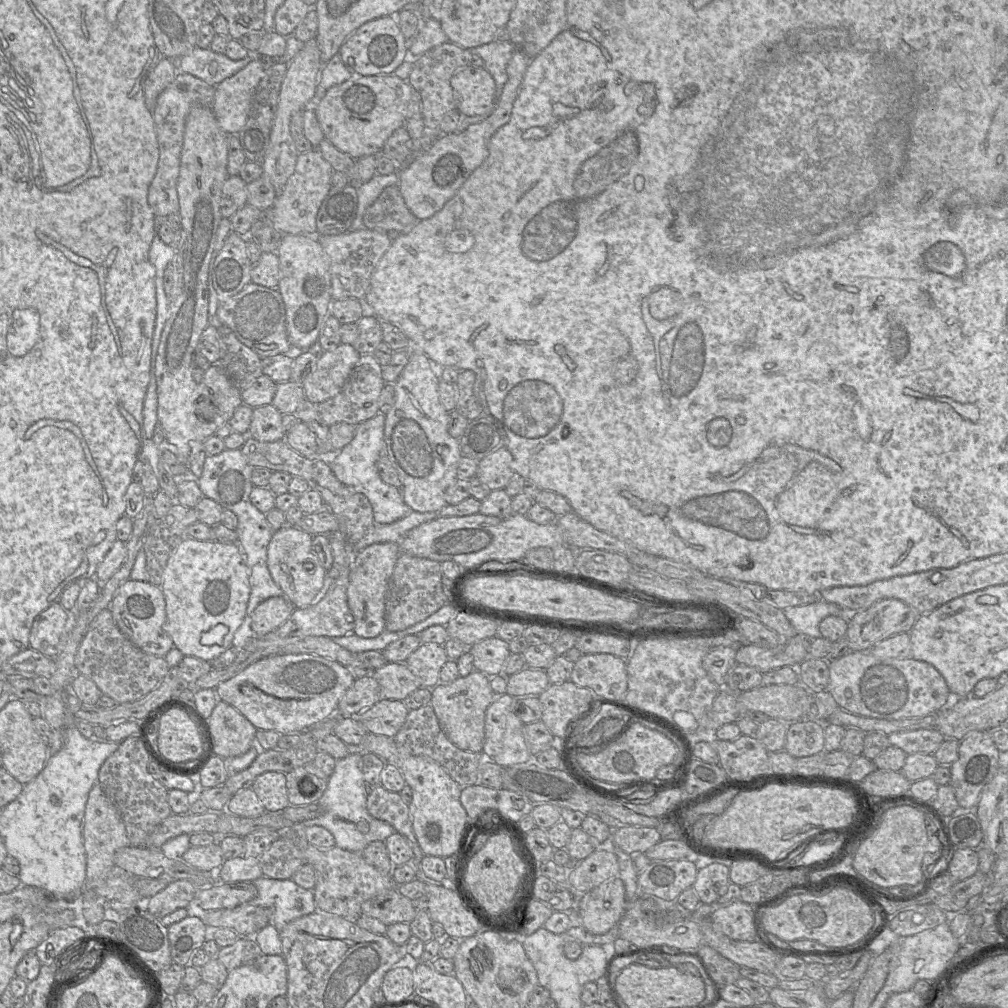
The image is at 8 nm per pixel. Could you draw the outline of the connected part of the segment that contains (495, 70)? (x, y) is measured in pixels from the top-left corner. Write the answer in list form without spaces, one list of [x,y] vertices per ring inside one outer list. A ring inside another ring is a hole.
[[[493,41],[470,50],[473,55],[479,55],[483,59],[484,68],[493,77],[497,88],[497,102],[507,82],[506,67],[515,49],[510,41]]]

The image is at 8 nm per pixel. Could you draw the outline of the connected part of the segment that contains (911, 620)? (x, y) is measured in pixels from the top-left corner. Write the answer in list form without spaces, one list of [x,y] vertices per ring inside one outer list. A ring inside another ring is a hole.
[[[882,599],[870,607],[848,615],[846,638],[851,651],[869,651],[878,642],[898,633],[909,633],[920,617],[913,607],[898,599]]]

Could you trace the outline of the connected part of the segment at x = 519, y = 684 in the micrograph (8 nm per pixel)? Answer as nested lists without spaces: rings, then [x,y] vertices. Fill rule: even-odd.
[[[524,668],[507,677],[506,693],[513,697],[539,696],[550,685],[546,669]]]

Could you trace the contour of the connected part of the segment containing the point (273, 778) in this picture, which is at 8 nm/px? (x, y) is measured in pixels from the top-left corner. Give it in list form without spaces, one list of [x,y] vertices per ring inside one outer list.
[[[280,771],[264,772],[254,780],[251,788],[266,812],[281,813],[290,806],[286,787],[286,773]]]

